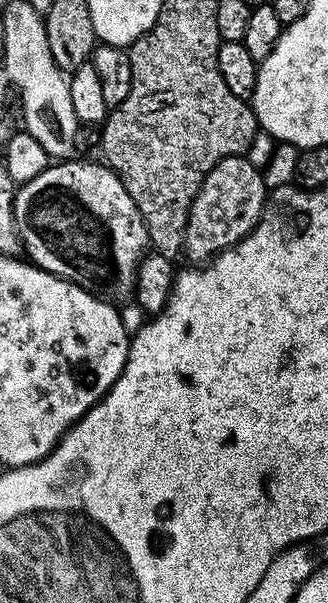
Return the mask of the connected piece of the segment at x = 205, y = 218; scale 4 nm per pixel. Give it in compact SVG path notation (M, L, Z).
M245 156L223 158L207 174L185 227L185 252L193 262L208 262L223 250L235 246L259 222L265 208L267 189L262 169L256 168Z

